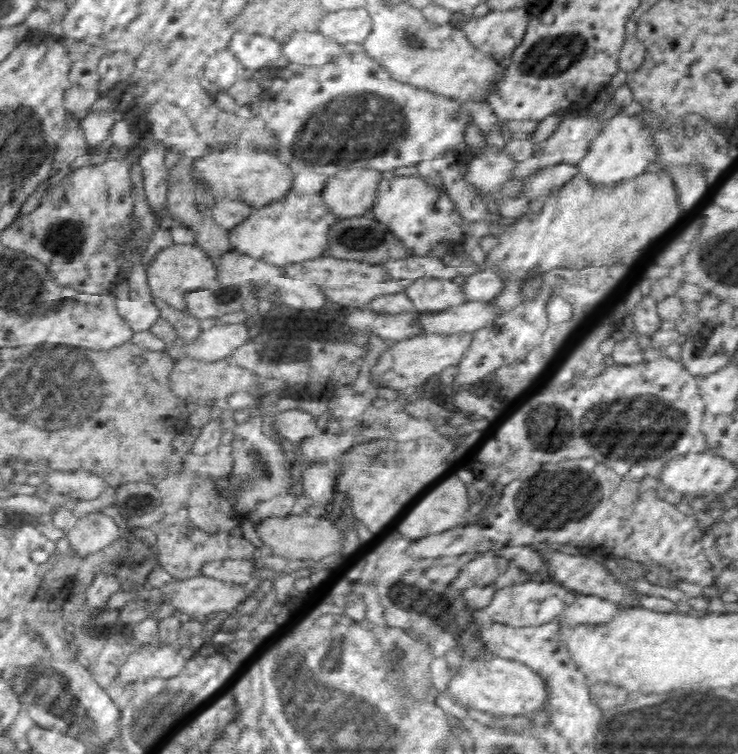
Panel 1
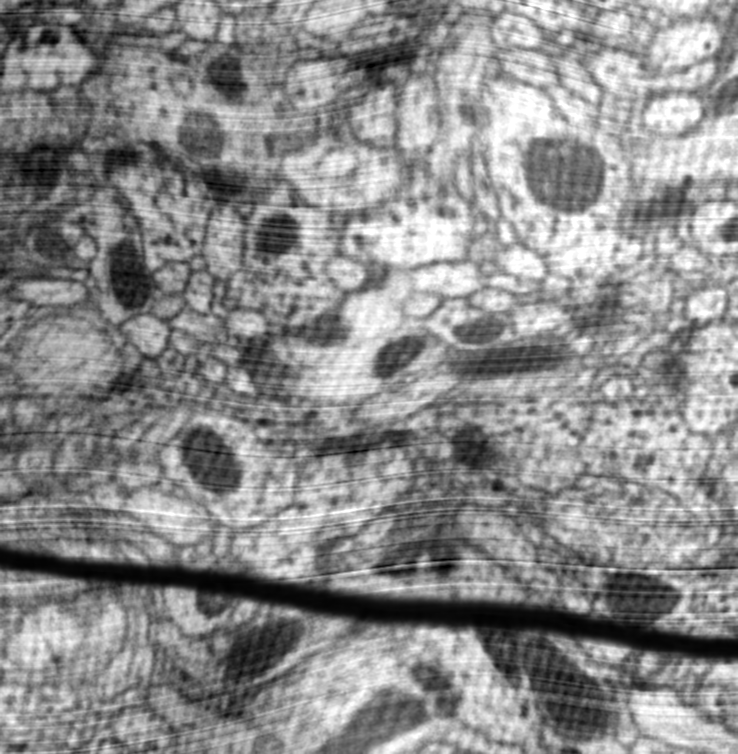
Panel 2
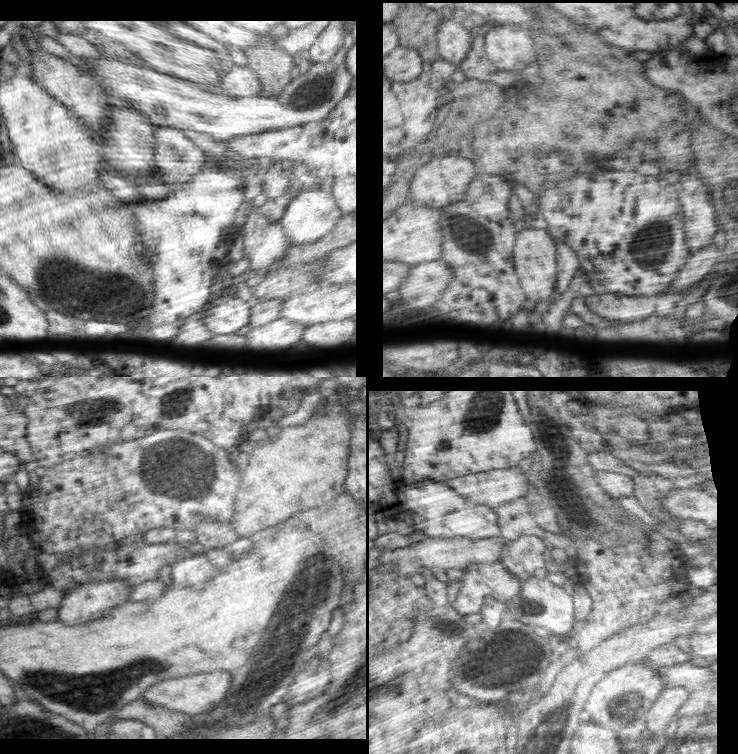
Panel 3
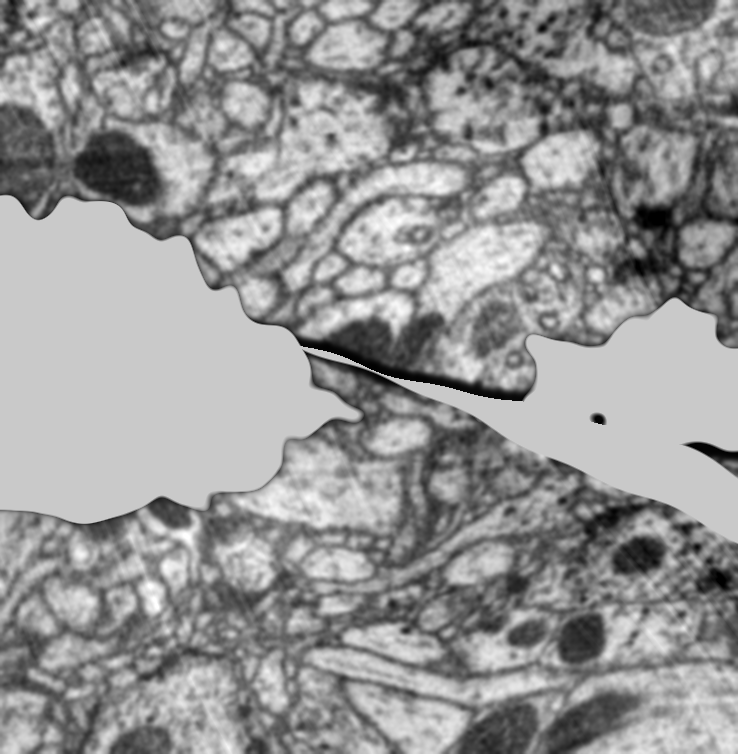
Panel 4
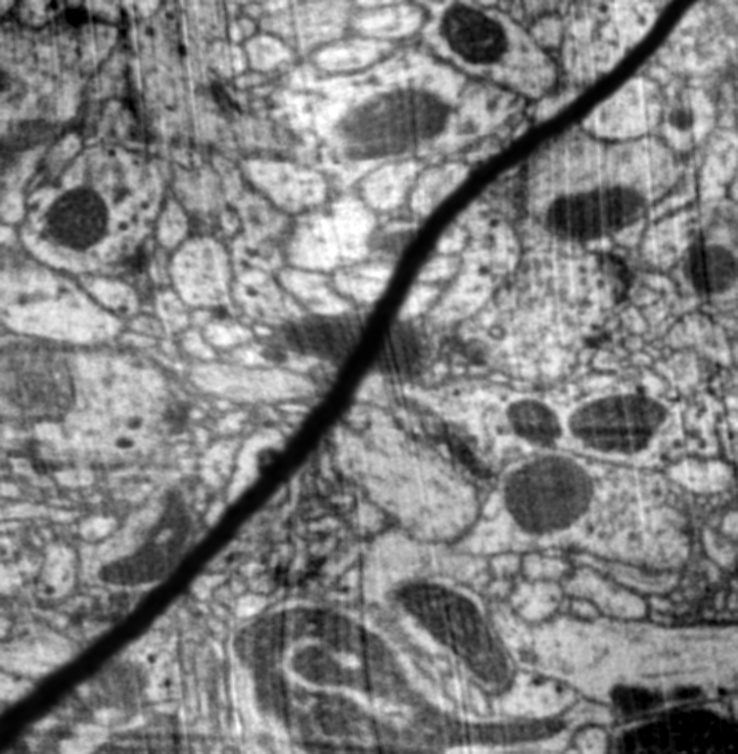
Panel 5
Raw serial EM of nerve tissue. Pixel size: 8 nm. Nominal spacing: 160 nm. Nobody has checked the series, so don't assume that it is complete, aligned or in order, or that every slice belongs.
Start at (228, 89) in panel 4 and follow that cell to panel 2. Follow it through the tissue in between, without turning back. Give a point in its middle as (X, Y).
(197, 16)

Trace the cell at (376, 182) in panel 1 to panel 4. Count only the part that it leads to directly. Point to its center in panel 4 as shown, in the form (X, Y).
(308, 208)

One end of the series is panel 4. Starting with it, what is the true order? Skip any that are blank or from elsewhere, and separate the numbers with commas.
4, 1, 5, 3, 2

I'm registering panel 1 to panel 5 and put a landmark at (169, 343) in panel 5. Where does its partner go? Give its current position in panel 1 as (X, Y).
(185, 342)

